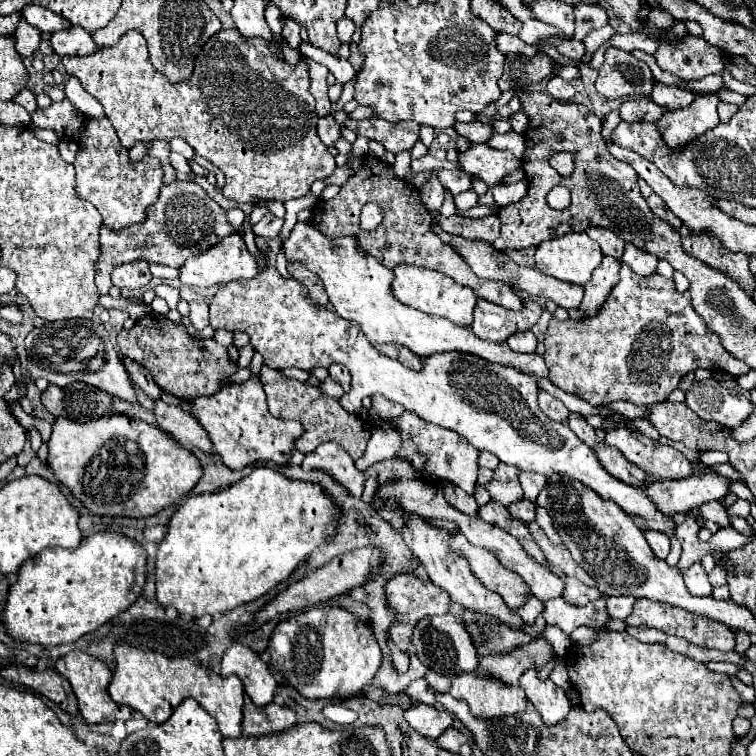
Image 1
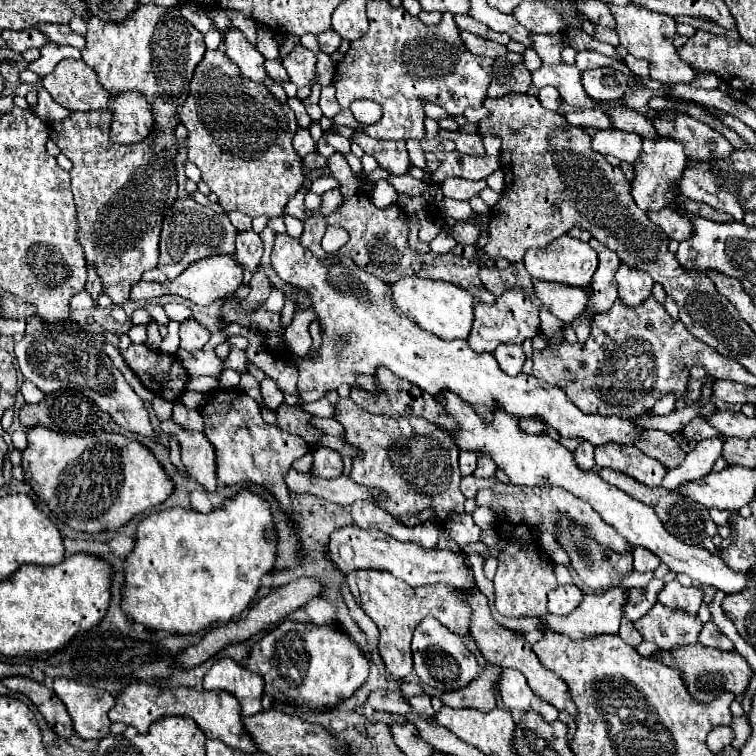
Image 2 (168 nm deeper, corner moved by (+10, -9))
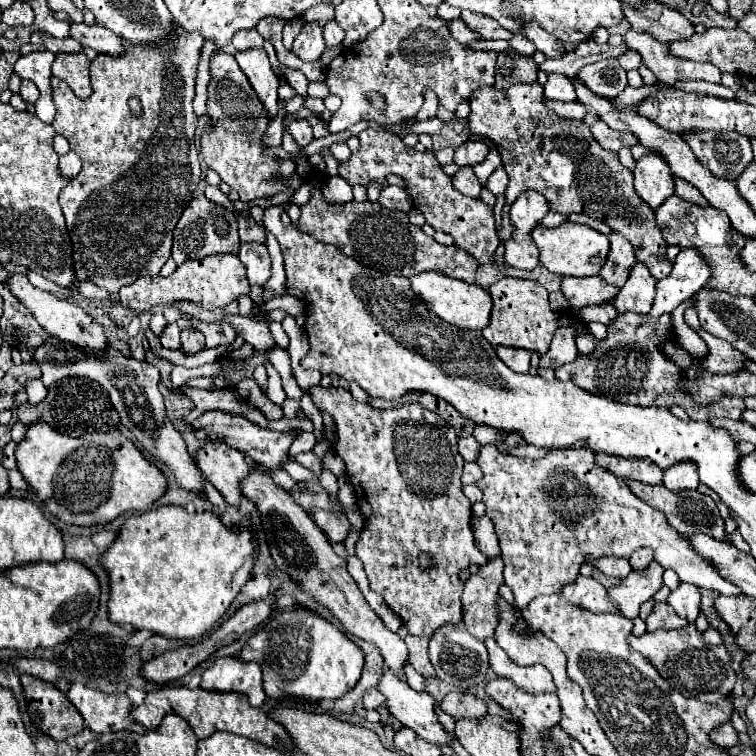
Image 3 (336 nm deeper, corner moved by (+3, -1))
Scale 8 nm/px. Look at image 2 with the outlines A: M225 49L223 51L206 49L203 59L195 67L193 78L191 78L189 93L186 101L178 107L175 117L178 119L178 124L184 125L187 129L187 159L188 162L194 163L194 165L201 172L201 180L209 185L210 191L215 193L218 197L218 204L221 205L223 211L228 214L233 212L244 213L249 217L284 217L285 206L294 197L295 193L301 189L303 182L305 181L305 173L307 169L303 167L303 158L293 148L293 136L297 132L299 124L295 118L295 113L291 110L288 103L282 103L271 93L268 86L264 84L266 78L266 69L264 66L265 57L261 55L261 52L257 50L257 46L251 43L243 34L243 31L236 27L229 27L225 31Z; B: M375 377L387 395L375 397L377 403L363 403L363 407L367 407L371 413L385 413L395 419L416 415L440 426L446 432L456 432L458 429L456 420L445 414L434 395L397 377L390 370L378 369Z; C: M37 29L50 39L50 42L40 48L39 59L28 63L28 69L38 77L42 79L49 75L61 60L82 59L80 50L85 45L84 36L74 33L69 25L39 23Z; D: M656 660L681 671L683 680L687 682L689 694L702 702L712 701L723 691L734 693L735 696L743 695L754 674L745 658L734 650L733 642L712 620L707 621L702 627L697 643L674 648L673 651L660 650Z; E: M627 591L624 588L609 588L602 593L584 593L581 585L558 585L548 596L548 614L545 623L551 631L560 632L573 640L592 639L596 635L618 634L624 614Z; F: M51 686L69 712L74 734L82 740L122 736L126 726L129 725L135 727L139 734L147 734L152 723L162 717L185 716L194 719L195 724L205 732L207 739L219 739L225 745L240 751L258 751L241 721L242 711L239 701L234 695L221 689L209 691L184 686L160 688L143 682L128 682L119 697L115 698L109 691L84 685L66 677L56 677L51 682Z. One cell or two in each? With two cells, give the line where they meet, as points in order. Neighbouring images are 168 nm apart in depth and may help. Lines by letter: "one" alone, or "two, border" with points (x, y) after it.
A: two, border (225, 52), (246, 77), (254, 82), (263, 83)
B: one
C: two, border (50, 42), (70, 45), (80, 49)
D: two, border (698, 642), (721, 650), (733, 650)
E: two, border (584, 593), (580, 603), (567, 614), (548, 613)
F: two, border (116, 698), (107, 715), (110, 719), (120, 721), (125, 726)

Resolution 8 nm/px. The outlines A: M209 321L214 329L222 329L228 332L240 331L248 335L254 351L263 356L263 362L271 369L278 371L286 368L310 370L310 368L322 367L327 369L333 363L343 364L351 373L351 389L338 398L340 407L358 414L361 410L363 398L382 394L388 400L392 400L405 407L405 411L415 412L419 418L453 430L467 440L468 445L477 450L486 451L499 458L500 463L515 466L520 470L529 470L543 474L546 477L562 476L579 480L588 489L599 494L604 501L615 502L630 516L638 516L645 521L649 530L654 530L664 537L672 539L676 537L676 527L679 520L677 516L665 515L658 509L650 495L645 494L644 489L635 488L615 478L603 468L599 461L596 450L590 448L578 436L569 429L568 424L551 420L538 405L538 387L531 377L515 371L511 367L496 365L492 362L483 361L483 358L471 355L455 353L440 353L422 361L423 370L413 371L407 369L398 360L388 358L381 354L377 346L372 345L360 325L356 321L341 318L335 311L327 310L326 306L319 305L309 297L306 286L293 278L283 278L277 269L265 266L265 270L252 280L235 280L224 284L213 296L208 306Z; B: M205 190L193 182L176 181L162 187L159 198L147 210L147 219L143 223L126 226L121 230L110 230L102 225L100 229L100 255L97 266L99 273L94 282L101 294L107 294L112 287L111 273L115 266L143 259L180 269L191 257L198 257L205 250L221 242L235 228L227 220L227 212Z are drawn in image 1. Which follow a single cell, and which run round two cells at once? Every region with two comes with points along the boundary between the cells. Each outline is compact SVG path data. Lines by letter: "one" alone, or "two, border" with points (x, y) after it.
A: one
B: one

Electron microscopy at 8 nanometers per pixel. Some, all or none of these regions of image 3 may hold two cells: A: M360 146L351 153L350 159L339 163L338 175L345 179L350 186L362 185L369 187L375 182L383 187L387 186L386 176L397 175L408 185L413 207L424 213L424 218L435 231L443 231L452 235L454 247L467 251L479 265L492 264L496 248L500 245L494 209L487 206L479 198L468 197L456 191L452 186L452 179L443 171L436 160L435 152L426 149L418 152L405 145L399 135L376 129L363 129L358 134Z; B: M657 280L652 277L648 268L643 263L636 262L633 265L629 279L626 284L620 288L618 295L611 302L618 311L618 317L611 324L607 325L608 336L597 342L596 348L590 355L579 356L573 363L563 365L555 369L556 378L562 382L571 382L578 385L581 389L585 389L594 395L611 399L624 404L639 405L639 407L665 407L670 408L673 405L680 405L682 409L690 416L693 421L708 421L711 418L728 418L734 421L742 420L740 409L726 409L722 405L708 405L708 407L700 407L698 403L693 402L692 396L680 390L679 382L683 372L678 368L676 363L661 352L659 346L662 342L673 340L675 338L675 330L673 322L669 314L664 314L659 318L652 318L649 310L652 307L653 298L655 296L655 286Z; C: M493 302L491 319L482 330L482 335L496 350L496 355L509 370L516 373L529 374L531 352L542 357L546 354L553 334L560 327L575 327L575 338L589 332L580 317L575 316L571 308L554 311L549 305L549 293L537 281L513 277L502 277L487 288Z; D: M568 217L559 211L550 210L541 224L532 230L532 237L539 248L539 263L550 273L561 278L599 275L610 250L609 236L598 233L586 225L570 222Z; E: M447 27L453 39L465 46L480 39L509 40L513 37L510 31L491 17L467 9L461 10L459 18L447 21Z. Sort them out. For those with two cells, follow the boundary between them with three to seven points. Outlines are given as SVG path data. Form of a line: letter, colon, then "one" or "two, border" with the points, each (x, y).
A: one
B: two, border (618, 314), (629, 311), (648, 314)
C: two, border (494, 347), (503, 345), (523, 348), (530, 352)
D: two, border (569, 220), (565, 220), (552, 227), (541, 224)
E: two, border (458, 18), (470, 29), (481, 38)

